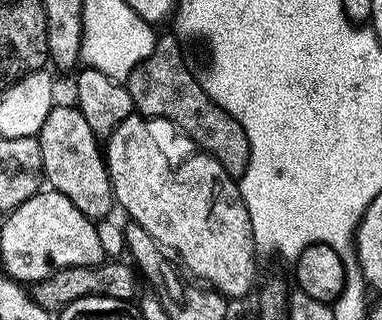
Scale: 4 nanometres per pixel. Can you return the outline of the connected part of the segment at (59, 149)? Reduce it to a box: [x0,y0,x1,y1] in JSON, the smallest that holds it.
[39,106,115,222]

